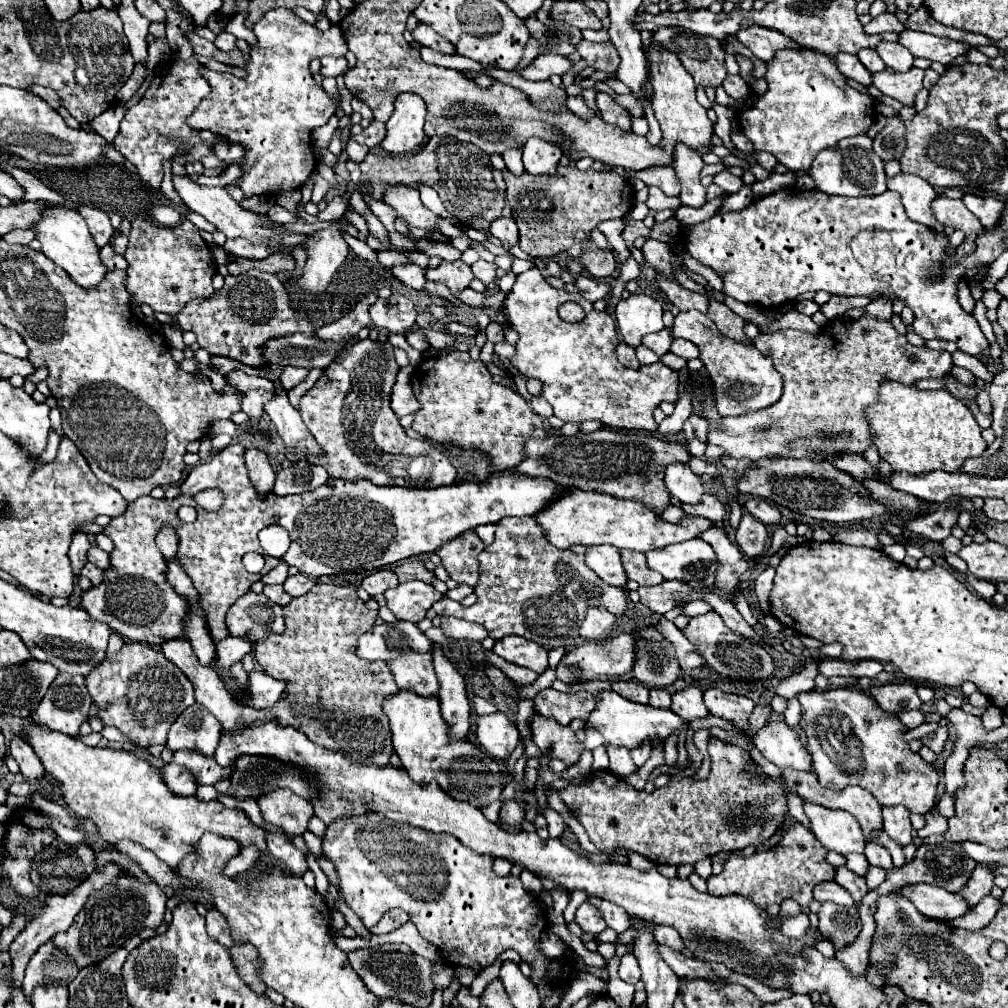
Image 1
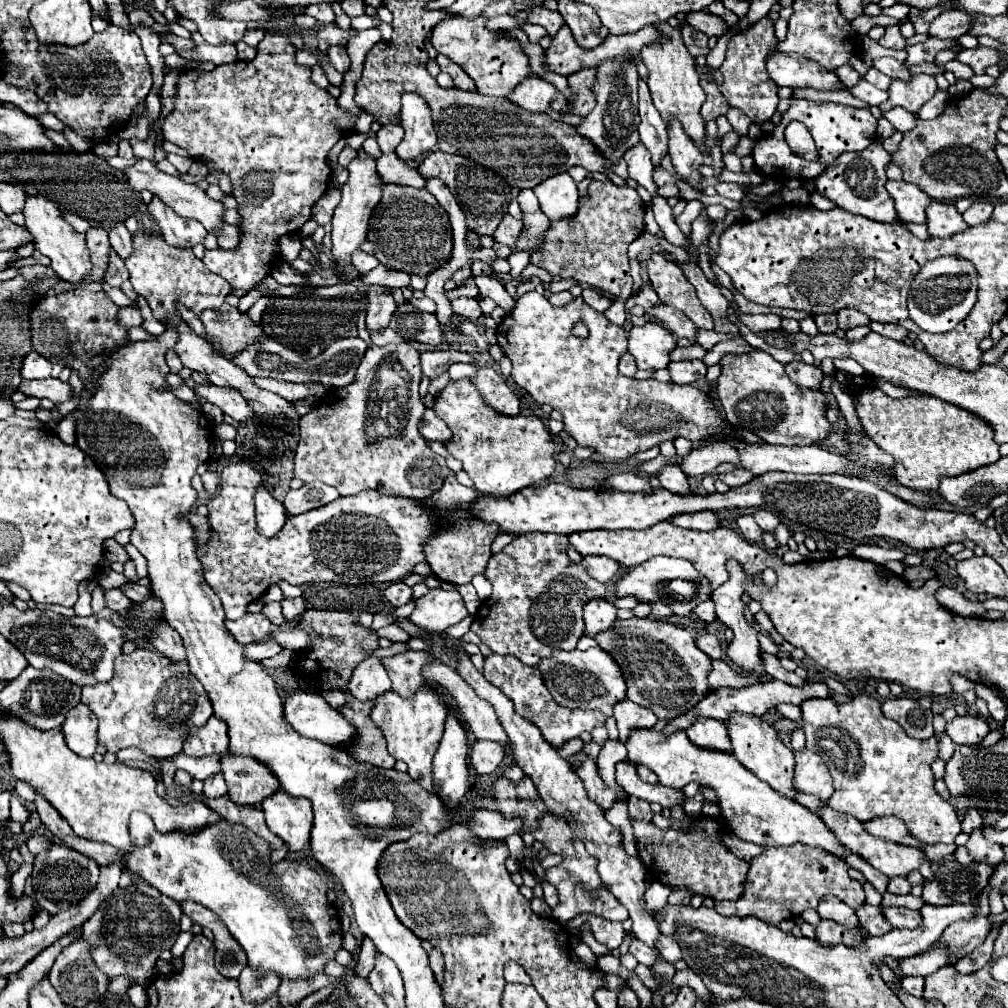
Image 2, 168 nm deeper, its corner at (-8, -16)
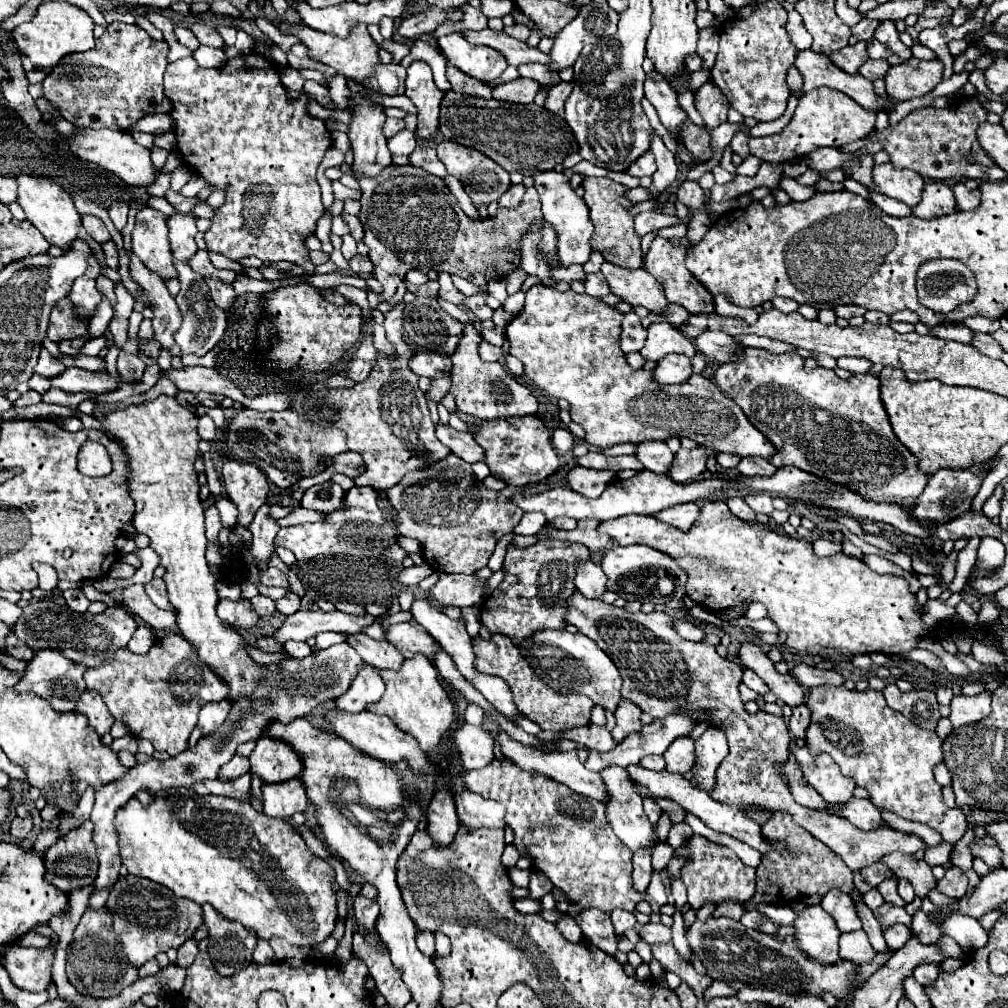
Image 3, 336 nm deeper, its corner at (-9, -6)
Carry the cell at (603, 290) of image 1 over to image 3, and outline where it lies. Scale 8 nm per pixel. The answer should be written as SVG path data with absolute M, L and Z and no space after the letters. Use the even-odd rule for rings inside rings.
M601 272L586 274L585 292L593 298L601 298L601 296L609 294L607 280Z

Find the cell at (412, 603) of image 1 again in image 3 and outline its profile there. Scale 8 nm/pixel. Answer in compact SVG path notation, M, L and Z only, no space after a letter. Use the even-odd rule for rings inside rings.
M439 574L439 582L431 590L431 598L439 604L451 606L475 606L483 602L485 578L465 576L465 574Z

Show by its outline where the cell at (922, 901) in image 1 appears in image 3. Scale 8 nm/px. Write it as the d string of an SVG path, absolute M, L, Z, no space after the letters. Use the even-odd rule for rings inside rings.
M883 904L881 908L877 908L875 912L875 918L879 920L879 924L881 924L881 930L887 930L887 926L893 926L893 924L897 924L897 922L901 922L901 924L911 924L911 916L905 912L905 908L899 908L899 906L891 906L891 904Z

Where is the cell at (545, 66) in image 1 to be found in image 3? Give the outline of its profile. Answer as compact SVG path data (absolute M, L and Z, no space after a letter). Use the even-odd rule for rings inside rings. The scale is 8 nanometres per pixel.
M517 78L513 82L505 82L493 88L493 98L511 104L531 104L539 90L539 82L529 78Z

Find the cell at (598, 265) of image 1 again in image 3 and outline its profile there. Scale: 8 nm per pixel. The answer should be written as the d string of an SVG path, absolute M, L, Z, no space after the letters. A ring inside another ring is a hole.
M585 178L583 188L585 188L583 198L591 210L591 222L595 224L591 248L599 250L603 254L603 258L611 264L617 264L621 268L641 268L641 264L643 264L641 238L635 232L633 218L627 214L629 200L623 198L625 186L609 180L609 178Z

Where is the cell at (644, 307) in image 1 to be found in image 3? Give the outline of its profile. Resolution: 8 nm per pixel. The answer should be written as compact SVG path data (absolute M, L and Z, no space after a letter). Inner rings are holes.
M661 322L661 324L651 324L647 328L649 336L645 342L645 348L641 348L641 356L645 360L653 360L657 362L659 358L663 358L663 354L685 354L687 358L693 358L697 354L695 344L683 334L679 332L675 326Z

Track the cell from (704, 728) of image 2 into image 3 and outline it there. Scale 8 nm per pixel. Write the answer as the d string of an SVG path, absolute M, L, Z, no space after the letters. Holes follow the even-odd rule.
M707 728L705 734L695 742L695 752L697 752L697 760L691 770L693 772L691 784L699 790L711 792L717 782L715 772L723 762L723 758L729 754L725 734L717 728Z

